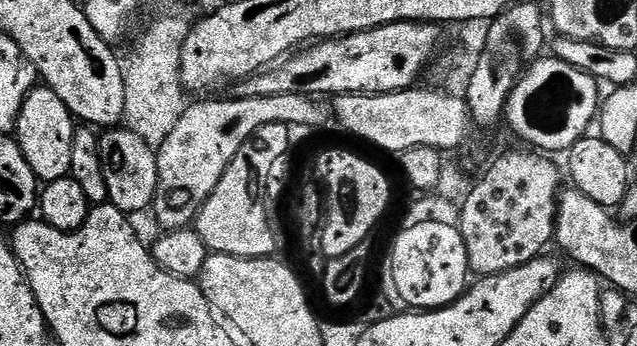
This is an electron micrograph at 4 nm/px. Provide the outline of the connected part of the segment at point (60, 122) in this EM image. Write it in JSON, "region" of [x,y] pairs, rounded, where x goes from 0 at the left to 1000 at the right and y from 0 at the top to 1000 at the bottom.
{"region":[[[55,246],[35,303],[25,396],[50,497],[68,529],[86,526],[108,506],[118,373],[119,344],[100,289],[94,289],[94,277],[88,277],[77,249]]]}

